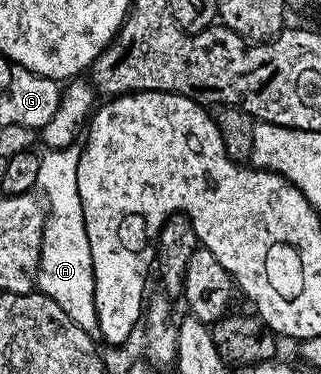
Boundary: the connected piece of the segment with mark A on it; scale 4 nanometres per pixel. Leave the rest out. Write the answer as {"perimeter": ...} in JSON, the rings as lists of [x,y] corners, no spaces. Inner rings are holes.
{"perimeter":[[[73,143],[65,149],[48,149],[40,158],[39,192],[44,192],[46,216],[44,232],[40,235],[40,268],[36,275],[39,292],[53,297],[70,315],[75,325],[89,331],[96,329],[94,303],[94,273],[90,259],[90,243],[86,239],[86,223],[82,199],[78,195],[78,159],[81,146]],[[48,200],[48,201],[47,201]]]}

